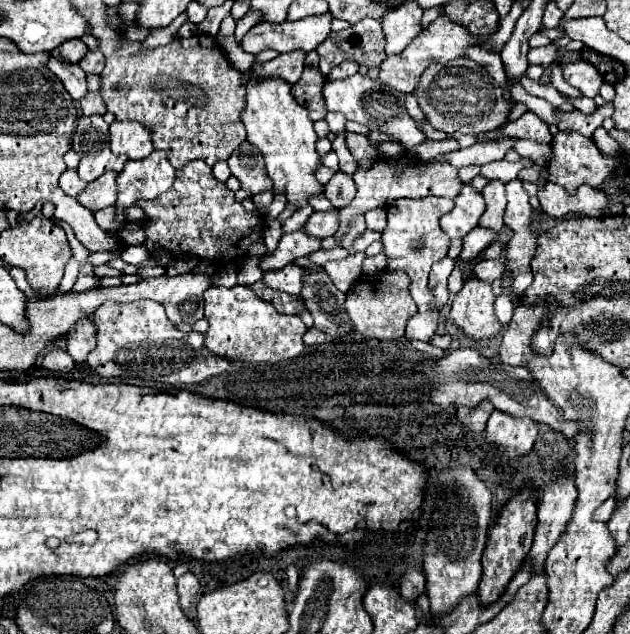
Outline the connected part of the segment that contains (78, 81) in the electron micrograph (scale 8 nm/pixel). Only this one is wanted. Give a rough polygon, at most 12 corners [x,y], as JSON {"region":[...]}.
{"region":[[49,58],[49,70],[63,82],[73,100],[87,94],[79,64]]}

